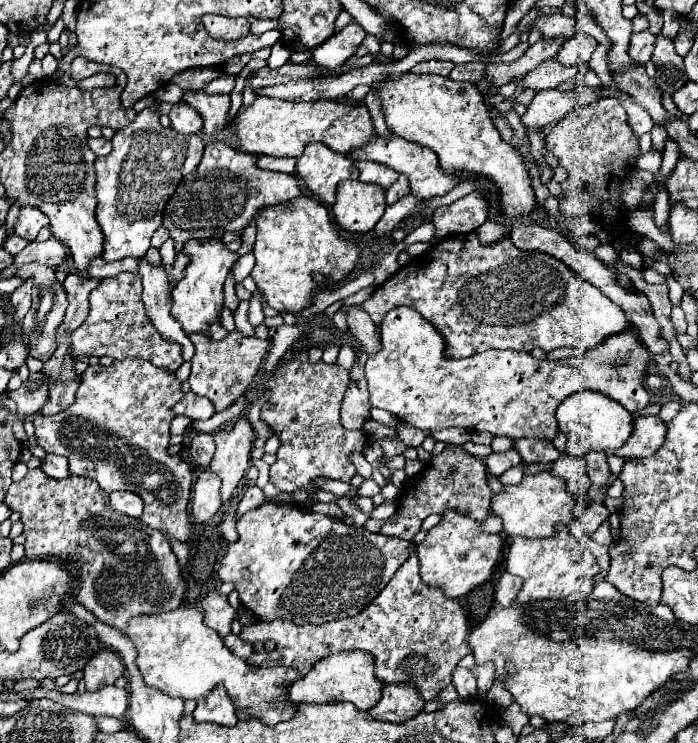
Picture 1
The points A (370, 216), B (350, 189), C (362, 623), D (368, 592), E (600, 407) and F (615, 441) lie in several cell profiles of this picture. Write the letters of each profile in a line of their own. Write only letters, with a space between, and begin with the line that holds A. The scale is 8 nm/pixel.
A B
C
D
E F

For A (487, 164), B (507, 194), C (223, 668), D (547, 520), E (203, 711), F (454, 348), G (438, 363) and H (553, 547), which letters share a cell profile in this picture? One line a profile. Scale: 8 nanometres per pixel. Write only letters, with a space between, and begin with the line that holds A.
A B
C
D
E
F
G
H

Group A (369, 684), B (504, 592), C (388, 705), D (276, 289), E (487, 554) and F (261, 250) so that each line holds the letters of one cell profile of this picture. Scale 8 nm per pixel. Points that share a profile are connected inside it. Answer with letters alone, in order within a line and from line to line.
A
B
C
D F
E

